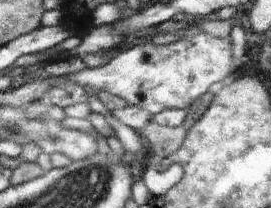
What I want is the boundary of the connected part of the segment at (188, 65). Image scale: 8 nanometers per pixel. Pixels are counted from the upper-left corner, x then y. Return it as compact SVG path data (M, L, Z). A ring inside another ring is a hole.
M201 33L194 36L182 36L178 41L161 46L149 42L133 46L129 50L119 52L115 58L111 58L105 66L99 68L85 68L81 72L75 72L68 76L69 82L75 82L83 86L86 90L105 90L109 94L119 96L122 100L127 101L127 105L139 106L147 110L152 116L157 115L168 109L179 108L189 109L200 96L209 91L209 87L216 82L228 81L236 77L241 66L249 62L246 48L243 56L239 59L233 56L230 36L227 38L215 38L209 34Z

